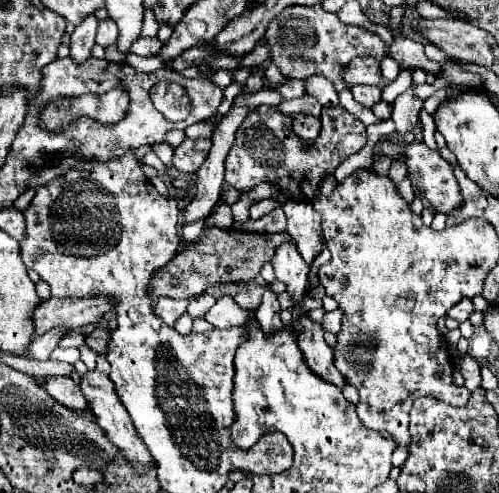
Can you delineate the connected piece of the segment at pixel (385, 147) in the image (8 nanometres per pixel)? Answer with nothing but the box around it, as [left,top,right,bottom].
[375,141,461,215]

